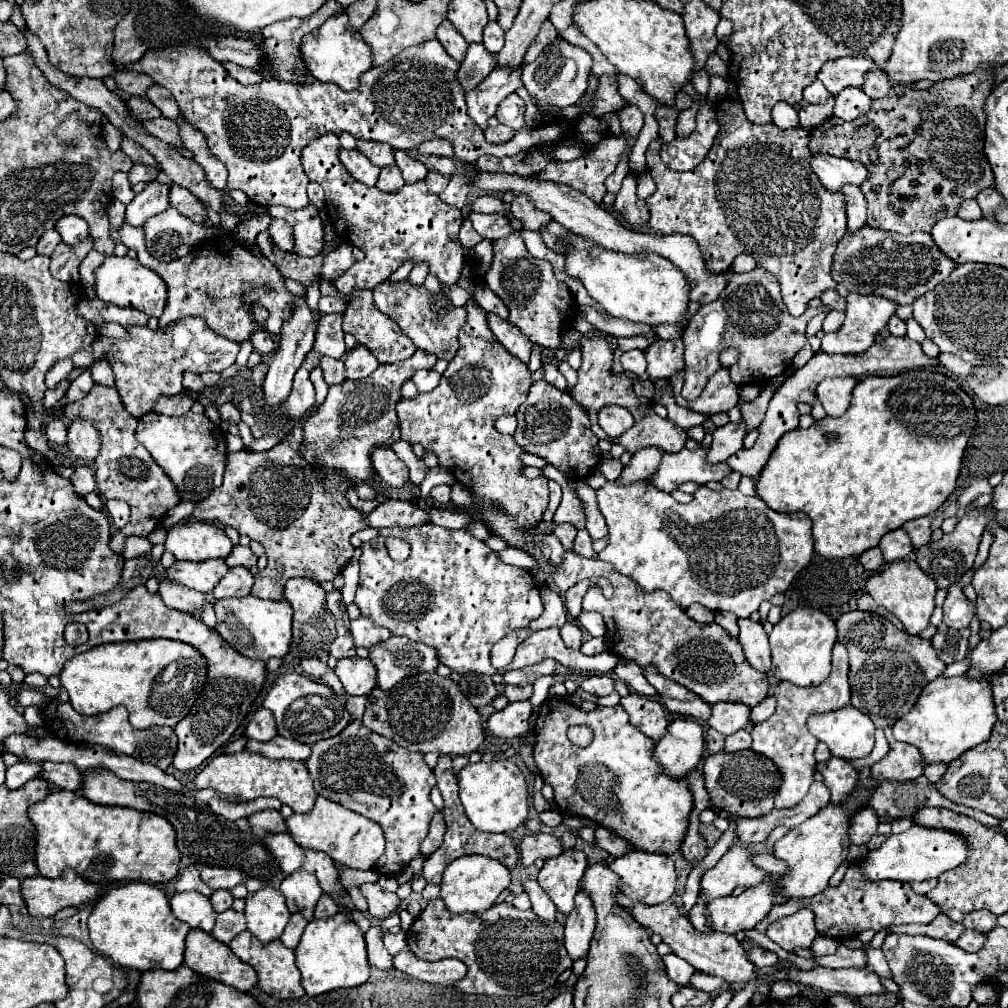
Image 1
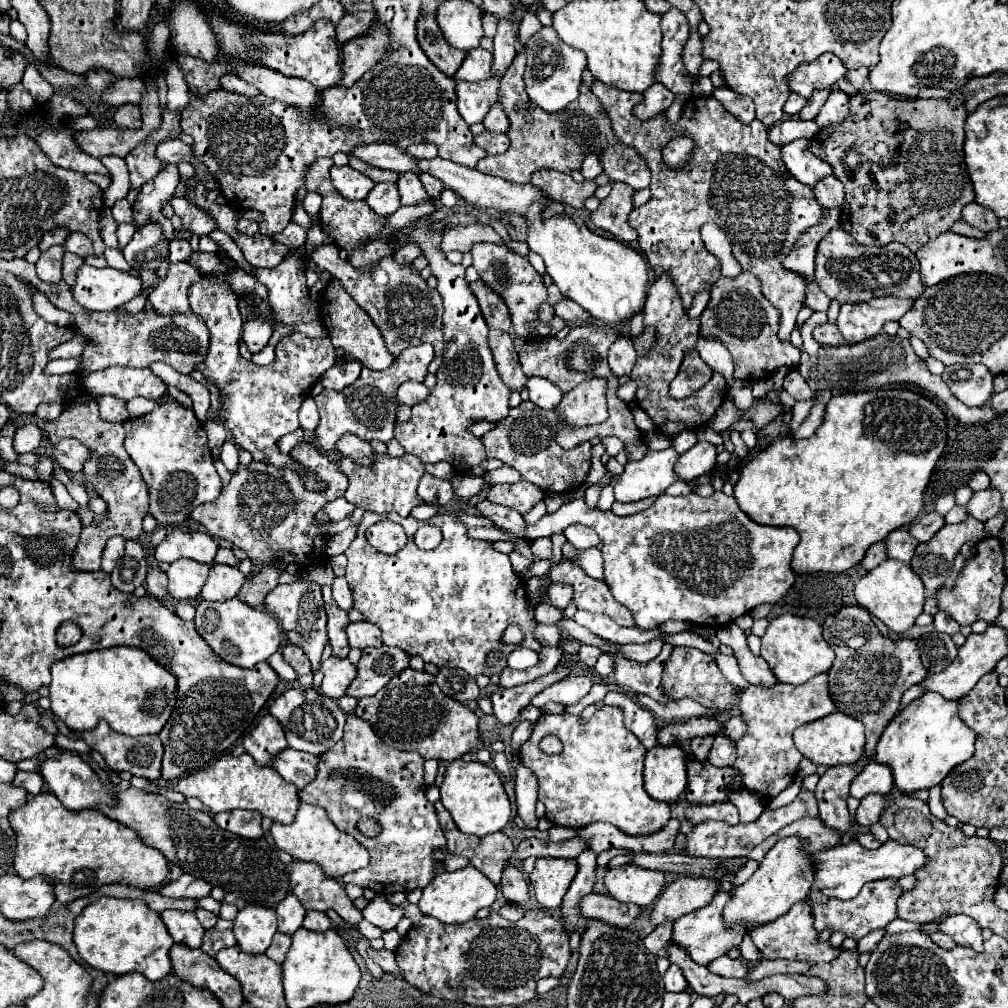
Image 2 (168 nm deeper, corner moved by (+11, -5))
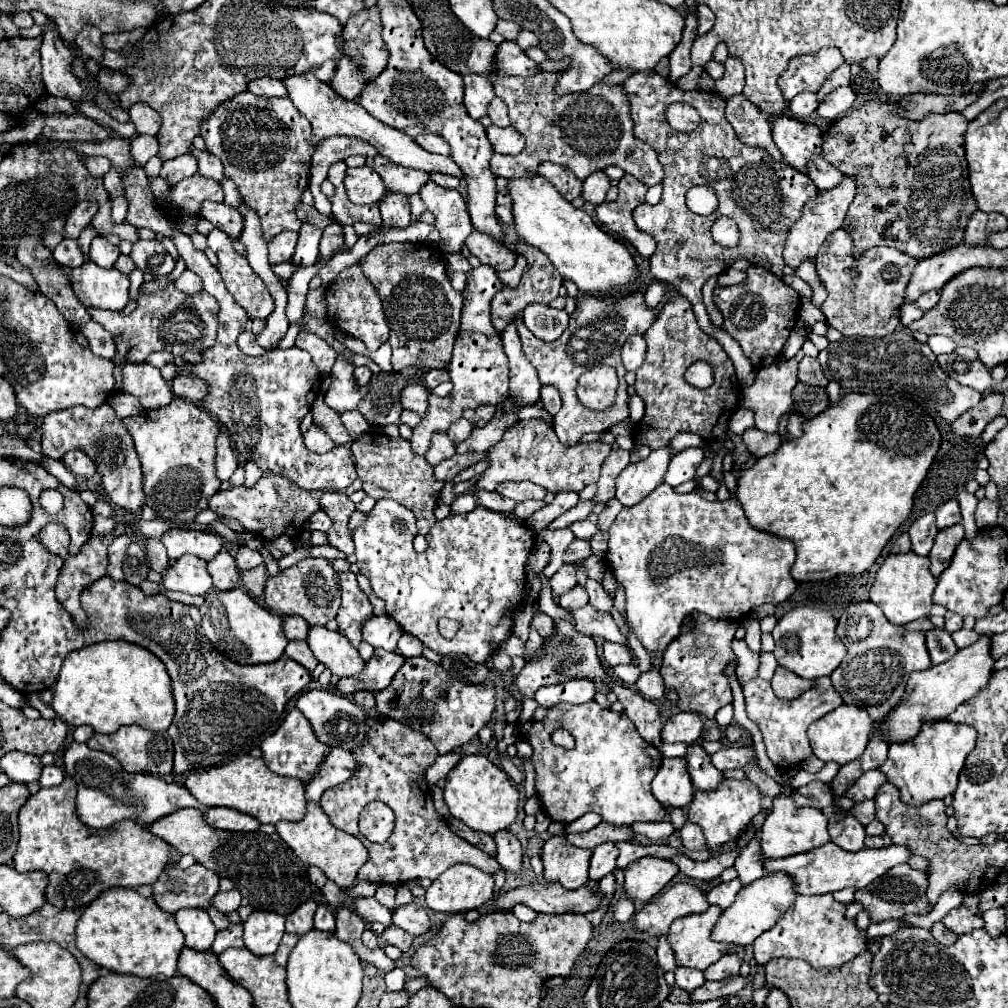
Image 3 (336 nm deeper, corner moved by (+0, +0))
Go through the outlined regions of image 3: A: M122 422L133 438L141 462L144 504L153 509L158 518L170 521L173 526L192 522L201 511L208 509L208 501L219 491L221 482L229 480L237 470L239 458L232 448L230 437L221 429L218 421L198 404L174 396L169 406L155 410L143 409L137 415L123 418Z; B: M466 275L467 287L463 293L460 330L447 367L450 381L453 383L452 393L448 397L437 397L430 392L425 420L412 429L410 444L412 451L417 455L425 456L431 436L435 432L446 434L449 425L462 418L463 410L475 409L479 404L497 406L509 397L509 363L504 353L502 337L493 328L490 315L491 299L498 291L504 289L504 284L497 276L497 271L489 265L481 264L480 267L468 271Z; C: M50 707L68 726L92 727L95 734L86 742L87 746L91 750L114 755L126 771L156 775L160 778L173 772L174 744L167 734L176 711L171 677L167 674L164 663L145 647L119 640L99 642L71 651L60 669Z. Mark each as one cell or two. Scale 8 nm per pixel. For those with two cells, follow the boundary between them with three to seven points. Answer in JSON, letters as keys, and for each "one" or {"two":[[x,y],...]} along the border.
{"A":{"two":[[221,429],[215,441],[214,456],[215,474],[220,482]]},"B":"one","C":{"two":[[166,730],[148,730],[138,724],[129,724],[121,726],[110,733],[95,733]]}}

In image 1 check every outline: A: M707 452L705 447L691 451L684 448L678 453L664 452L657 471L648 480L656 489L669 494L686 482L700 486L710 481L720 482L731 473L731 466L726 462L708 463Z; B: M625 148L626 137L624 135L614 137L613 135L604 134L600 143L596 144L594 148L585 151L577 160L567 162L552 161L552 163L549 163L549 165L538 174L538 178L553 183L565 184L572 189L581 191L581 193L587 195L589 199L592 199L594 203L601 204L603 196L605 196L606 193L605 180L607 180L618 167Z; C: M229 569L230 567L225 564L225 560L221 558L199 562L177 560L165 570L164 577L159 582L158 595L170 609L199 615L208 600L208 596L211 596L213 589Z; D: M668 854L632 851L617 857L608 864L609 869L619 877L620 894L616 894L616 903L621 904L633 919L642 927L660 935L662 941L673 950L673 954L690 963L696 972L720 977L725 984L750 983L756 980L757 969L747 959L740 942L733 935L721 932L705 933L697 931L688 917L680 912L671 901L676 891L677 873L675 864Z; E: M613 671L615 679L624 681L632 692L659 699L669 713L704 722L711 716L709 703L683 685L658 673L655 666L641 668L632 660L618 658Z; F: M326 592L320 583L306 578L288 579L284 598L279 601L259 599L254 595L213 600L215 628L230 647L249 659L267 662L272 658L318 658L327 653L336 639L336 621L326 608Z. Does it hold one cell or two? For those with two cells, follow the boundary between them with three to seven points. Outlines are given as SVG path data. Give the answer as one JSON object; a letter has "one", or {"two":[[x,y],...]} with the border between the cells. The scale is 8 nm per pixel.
{"A":"one","B":"one","C":{"two":[[163,577],[181,582],[185,586],[198,590],[207,596]]},"D":{"two":[[620,894],[647,904],[663,902],[669,899]]},"E":{"two":[[642,668],[642,675],[655,689],[657,697]]},"F":{"two":[[283,598],[292,609],[289,654]]}}

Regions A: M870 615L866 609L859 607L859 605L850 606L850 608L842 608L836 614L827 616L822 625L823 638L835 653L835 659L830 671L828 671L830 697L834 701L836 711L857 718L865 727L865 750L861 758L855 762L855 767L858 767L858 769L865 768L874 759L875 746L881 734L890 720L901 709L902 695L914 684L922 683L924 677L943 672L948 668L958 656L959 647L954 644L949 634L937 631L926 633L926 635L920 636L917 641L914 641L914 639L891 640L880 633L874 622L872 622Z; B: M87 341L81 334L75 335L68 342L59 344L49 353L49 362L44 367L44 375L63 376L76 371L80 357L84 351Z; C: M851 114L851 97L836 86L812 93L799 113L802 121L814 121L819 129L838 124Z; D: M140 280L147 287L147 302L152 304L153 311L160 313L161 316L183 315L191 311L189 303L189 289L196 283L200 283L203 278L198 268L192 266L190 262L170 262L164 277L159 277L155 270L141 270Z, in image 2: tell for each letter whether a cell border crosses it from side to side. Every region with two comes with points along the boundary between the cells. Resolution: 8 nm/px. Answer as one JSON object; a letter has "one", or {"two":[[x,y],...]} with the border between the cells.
{"A":{"two":[[917,641],[920,661],[928,674]]},"B":{"two":[[78,359],[69,357],[50,360]]},"C":{"two":[[832,88],[823,104],[814,120]]},"D":"one"}

